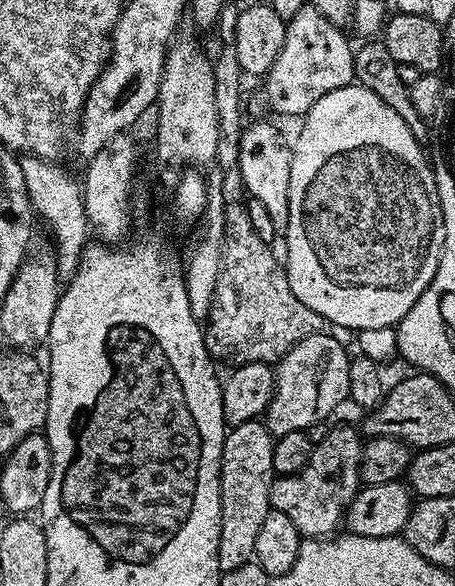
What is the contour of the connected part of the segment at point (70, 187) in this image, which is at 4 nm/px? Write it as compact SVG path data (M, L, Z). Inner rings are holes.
M25 155L20 161L21 173L24 176L24 186L28 191L29 204L34 212L44 216L49 222L49 228L54 232L54 253L57 258L58 276L61 281L68 282L79 268L82 251L90 238L90 227L87 222L87 210L84 206L82 189L79 181L72 180L60 167L51 161L45 161L38 156Z

